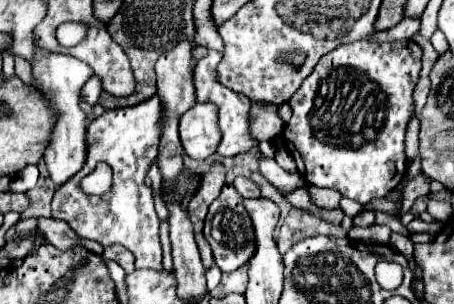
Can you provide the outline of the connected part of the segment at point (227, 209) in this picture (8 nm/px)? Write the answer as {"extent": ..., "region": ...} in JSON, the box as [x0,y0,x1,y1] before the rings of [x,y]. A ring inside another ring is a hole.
{"extent":[203,184,255,272],"region":[[[225,184],[223,190],[221,190],[221,194],[219,194],[219,198],[213,200],[213,204],[209,206],[209,212],[207,212],[207,218],[205,218],[203,236],[211,244],[215,264],[223,272],[233,272],[239,266],[243,266],[253,256],[253,250],[255,250],[255,236],[253,236],[251,218],[245,212],[241,200],[243,198],[233,190],[233,186]]]}

